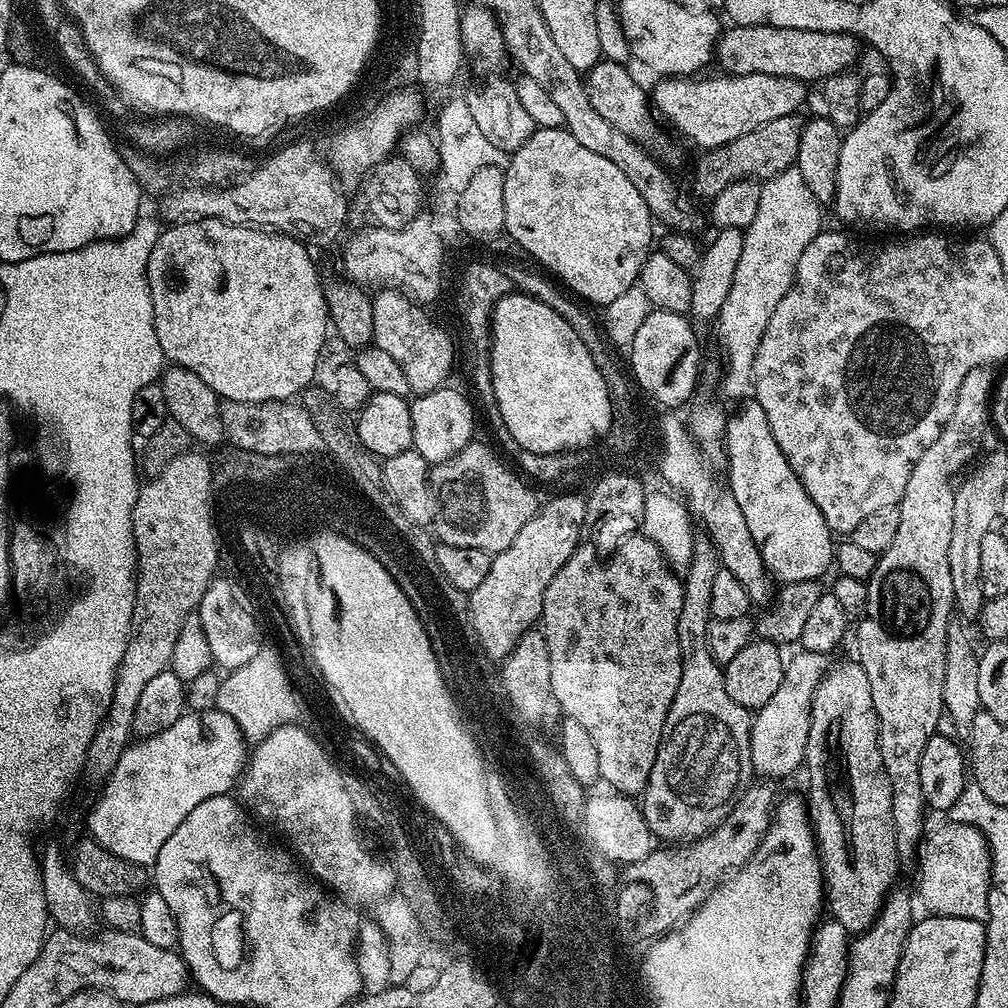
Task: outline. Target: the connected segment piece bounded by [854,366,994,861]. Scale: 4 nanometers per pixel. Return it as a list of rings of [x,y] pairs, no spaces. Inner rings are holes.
[[[981,366],[972,368],[970,374],[966,374],[958,390],[950,422],[944,424],[936,441],[924,451],[922,458],[918,458],[914,470],[910,470],[910,482],[906,482],[906,490],[898,505],[898,534],[894,534],[894,542],[890,542],[888,549],[880,553],[876,568],[866,581],[866,610],[854,628],[857,652],[855,655],[862,670],[866,670],[870,678],[870,698],[874,698],[874,714],[878,714],[878,746],[882,750],[882,766],[886,766],[886,774],[892,783],[896,855],[901,861],[915,861],[926,836],[926,805],[922,798],[922,781],[918,775],[918,766],[922,763],[922,750],[926,750],[926,742],[931,736],[937,735],[939,728],[936,727],[940,724],[940,715],[943,717],[946,712],[943,680],[946,678],[947,622],[954,615],[954,589],[950,578],[948,553],[954,525],[955,492],[950,490],[949,479],[955,472],[965,471],[977,459],[976,451],[984,440],[984,431],[990,428],[994,376],[988,371],[987,367]]]

